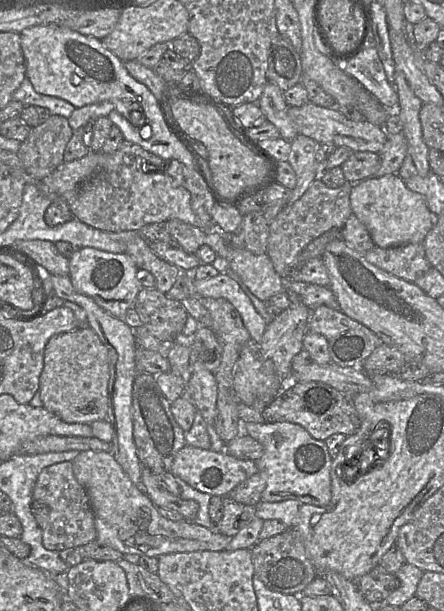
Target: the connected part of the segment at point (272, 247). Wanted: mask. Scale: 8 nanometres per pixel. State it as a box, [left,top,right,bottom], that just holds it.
[266,178,353,277]

